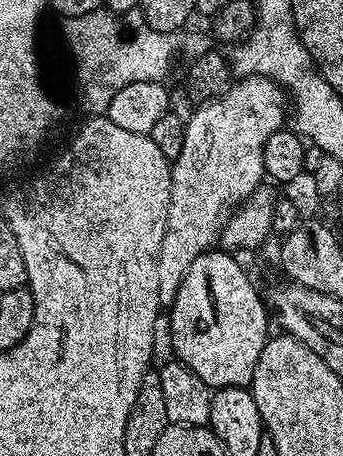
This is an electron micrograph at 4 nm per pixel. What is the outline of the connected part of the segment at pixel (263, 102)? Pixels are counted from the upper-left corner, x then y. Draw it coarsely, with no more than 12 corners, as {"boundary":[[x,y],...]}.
{"boundary":[[243,76],[199,104],[170,166],[169,307],[263,184],[288,94]]}

